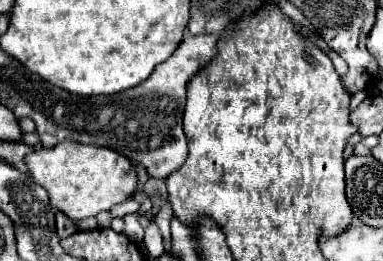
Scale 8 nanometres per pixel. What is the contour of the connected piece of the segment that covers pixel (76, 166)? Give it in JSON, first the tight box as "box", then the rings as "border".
{"box":[24,140,136,222],"border":[[[68,140],[50,150],[38,148],[30,152],[24,162],[32,180],[48,190],[52,208],[58,208],[74,222],[86,216],[96,216],[102,210],[110,210],[112,206],[128,200],[136,188],[136,172],[130,160],[110,148]]]}

